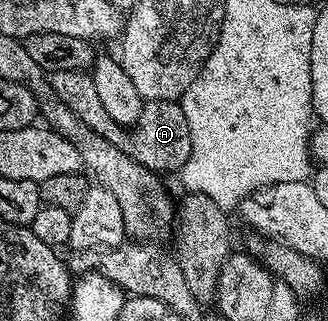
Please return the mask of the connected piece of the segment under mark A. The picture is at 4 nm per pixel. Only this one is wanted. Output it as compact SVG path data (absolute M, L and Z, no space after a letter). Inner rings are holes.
M56 71L49 76L48 87L52 90L53 98L72 108L78 118L90 130L104 137L113 147L119 147L125 155L131 155L137 163L143 163L150 171L181 172L182 166L188 161L192 153L192 137L188 129L188 117L184 117L184 109L178 101L149 101L143 106L140 121L133 129L119 127L108 117L107 110L96 94L93 74L85 71Z

